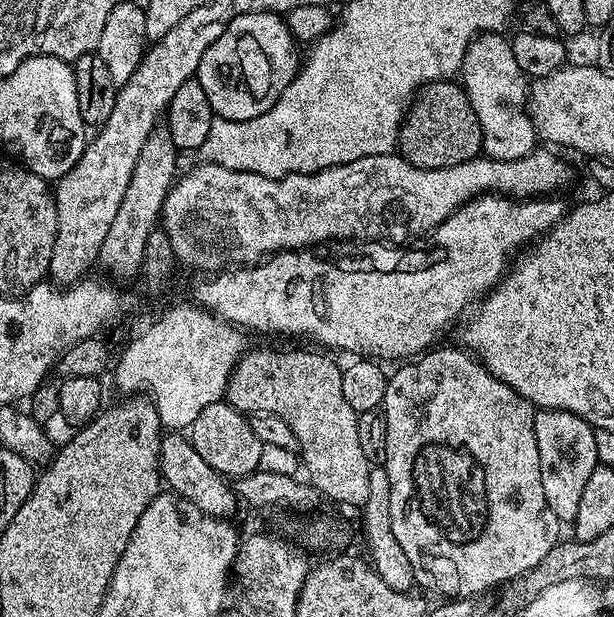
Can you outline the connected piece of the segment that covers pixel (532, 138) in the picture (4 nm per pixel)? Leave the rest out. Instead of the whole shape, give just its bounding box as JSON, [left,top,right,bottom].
[460,33,536,161]

